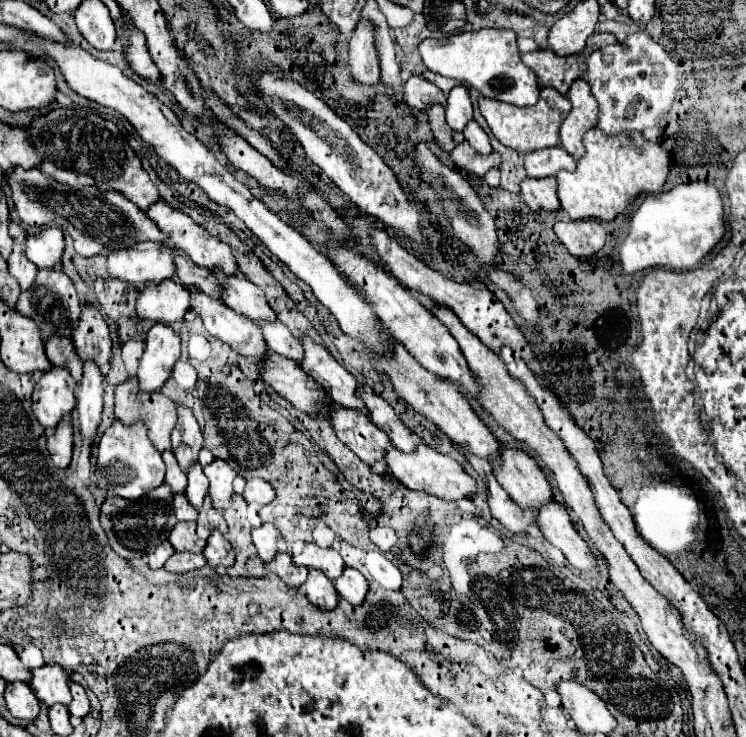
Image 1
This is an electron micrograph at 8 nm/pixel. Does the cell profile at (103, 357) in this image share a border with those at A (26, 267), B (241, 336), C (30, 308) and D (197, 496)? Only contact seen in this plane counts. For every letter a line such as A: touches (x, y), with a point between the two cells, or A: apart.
A: apart
B: apart
C: touches (78, 320)
D: apart

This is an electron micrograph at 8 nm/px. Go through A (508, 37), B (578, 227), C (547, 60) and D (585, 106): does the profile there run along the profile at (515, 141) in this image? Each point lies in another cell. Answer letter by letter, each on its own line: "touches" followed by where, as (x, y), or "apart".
A: touches (510, 102)
B: apart
C: touches (555, 90)
D: touches (563, 119)

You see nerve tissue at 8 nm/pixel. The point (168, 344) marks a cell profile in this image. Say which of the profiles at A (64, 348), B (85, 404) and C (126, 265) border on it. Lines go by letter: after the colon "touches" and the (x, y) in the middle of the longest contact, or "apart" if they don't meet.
A: apart
B: apart
C: apart

